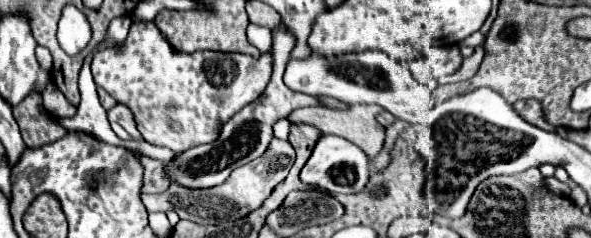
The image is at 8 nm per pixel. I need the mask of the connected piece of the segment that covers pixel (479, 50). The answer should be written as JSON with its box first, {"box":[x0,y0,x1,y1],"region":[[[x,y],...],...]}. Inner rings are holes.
{"box":[449,45,483,83],"region":[[[477,45],[475,51],[473,51],[473,55],[467,57],[467,59],[463,59],[461,69],[449,77],[449,83],[457,83],[457,81],[467,81],[467,79],[471,79],[471,77],[477,73],[477,69],[479,69],[481,59],[483,59],[483,45]]]}

